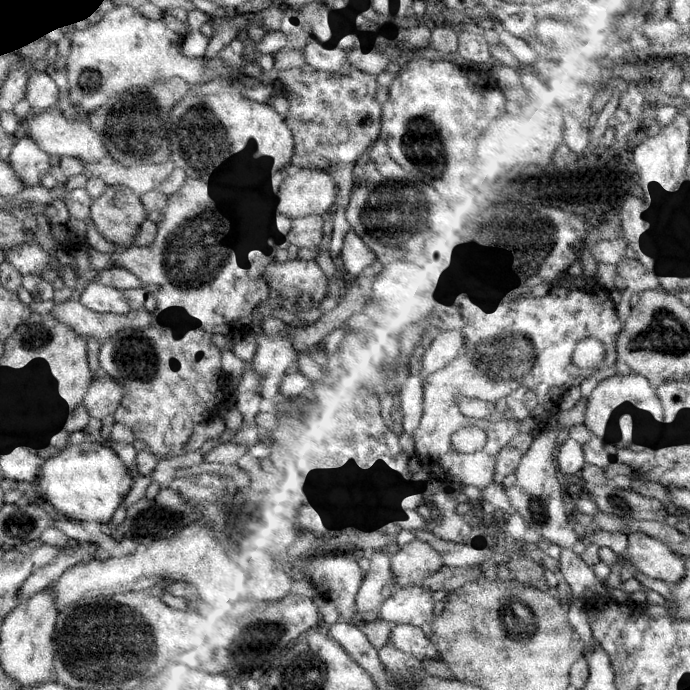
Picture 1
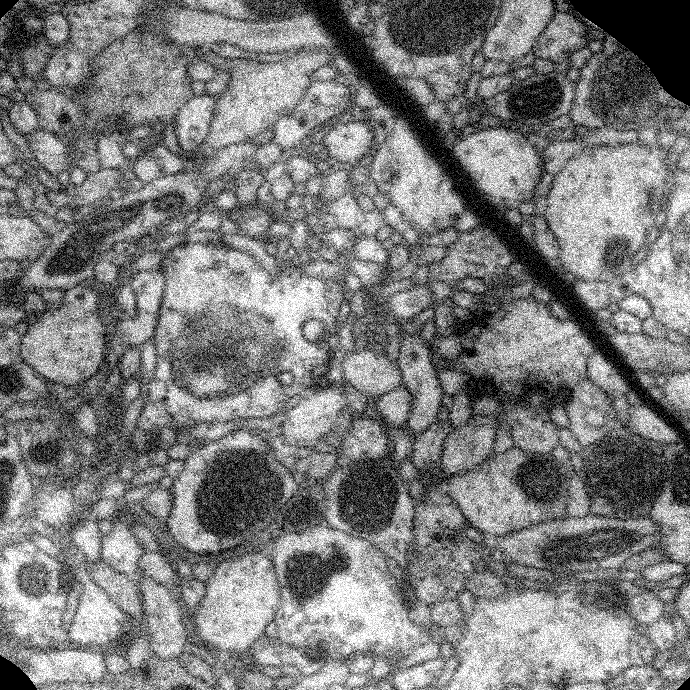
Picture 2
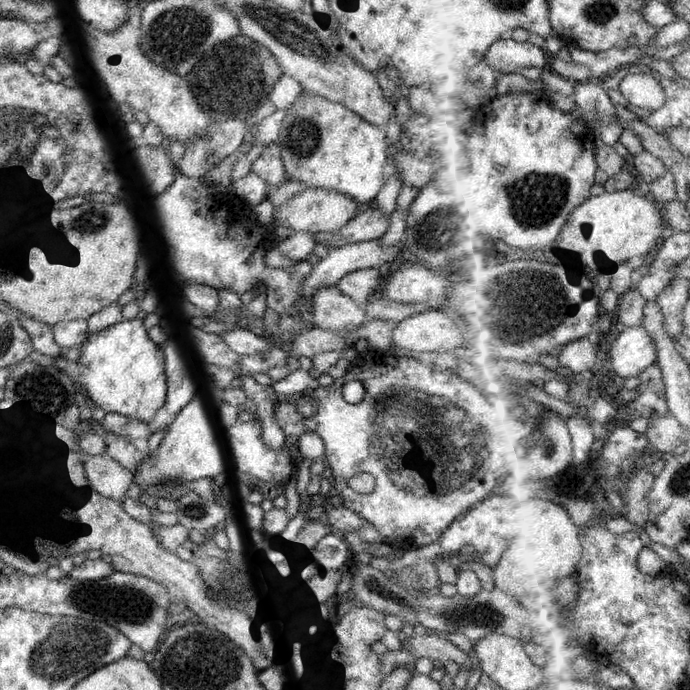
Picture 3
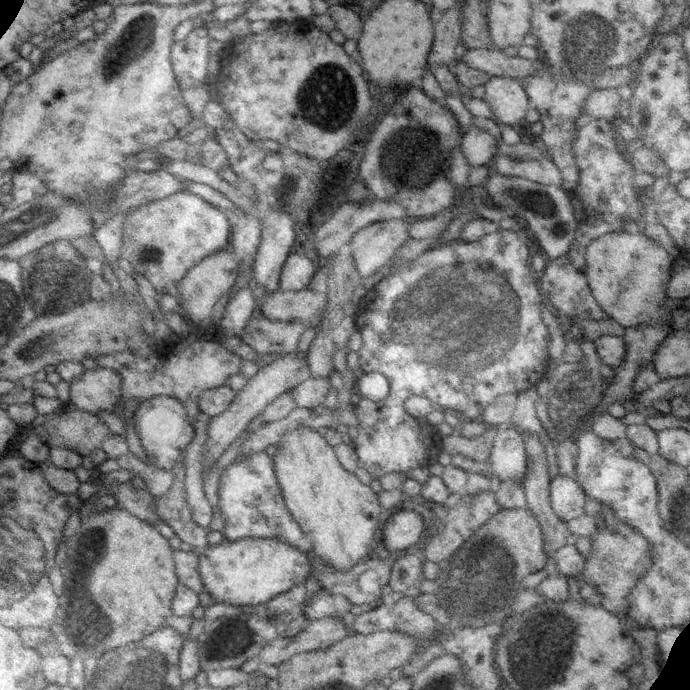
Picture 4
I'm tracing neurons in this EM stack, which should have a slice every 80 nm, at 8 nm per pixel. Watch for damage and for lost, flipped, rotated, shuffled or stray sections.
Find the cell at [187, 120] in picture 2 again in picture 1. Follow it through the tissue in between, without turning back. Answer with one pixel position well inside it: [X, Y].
[414, 605]

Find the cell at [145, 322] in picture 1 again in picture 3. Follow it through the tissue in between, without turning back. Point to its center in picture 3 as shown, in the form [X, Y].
[24, 144]

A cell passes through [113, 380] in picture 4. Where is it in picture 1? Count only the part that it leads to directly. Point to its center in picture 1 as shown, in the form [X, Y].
[118, 214]

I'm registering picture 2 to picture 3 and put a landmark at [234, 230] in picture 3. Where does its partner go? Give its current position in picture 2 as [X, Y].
[514, 374]

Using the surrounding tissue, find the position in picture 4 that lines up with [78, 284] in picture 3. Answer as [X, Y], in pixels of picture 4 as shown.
[141, 577]

